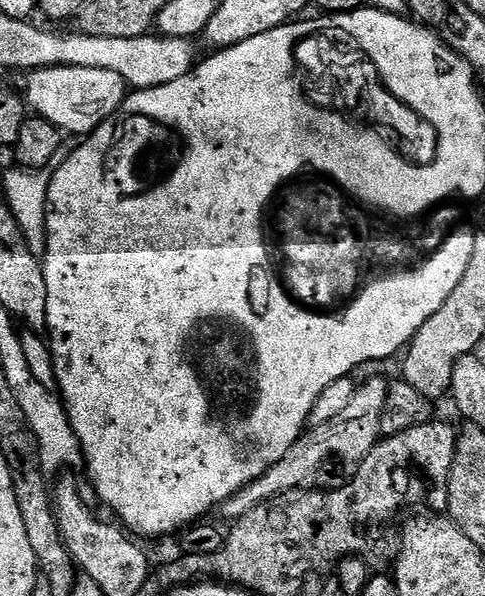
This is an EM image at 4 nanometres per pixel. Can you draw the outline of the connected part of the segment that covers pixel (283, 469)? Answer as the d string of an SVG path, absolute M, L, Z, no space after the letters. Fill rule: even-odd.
M370 377L363 385L361 382L354 390L352 403L348 403L348 408L341 415L336 415L332 423L320 423L307 428L300 440L267 473L245 485L236 495L229 497L220 506L220 513L227 517L227 522L238 521L244 515L248 515L254 507L260 507L260 503L271 501L274 497L313 482L310 480L317 475L318 468L333 457L351 463L363 461L380 440L380 415L384 415L384 399L388 399L389 390L387 378Z

